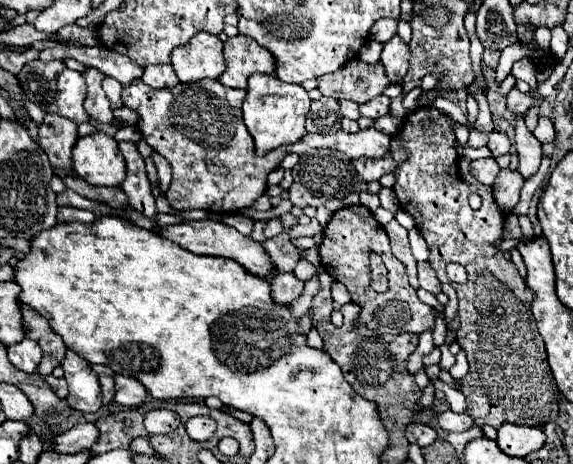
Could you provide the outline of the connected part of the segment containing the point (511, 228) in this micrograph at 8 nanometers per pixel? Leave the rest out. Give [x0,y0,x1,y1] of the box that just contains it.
[504,214,522,238]

